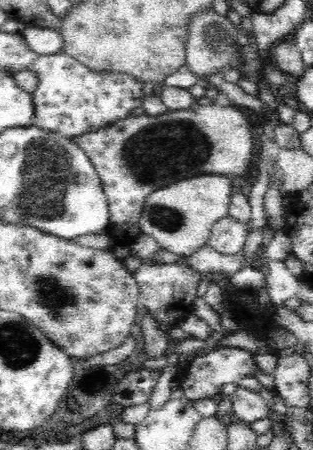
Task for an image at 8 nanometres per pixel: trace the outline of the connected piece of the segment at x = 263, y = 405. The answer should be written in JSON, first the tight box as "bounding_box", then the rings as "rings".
{"bounding_box":[232,387,269,424],"rings":[[[243,387],[232,393],[232,413],[245,424],[253,423],[258,419],[265,419],[269,416],[269,405],[265,399],[253,390]]]}

